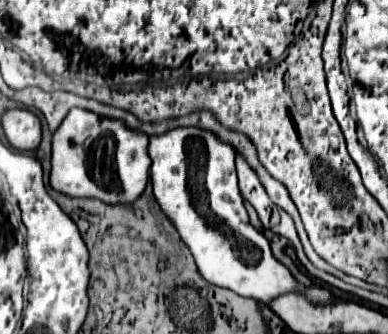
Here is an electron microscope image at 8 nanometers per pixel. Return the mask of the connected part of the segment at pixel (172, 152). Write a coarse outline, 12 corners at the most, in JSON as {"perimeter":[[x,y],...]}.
{"perimeter":[[150,135],[154,195],[208,283],[266,305],[306,287],[250,225],[234,147]]}

